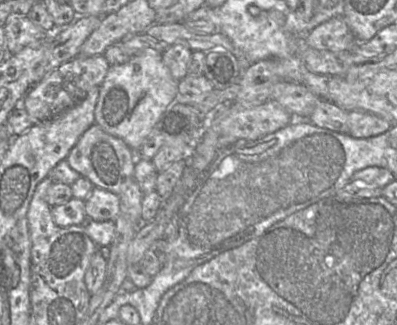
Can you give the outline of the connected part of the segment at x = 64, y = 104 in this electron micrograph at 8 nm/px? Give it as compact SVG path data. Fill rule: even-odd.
M78 55L35 84L24 96L20 105L27 111L34 123L53 119L82 101L92 88L100 86L110 66L103 55L90 57Z

